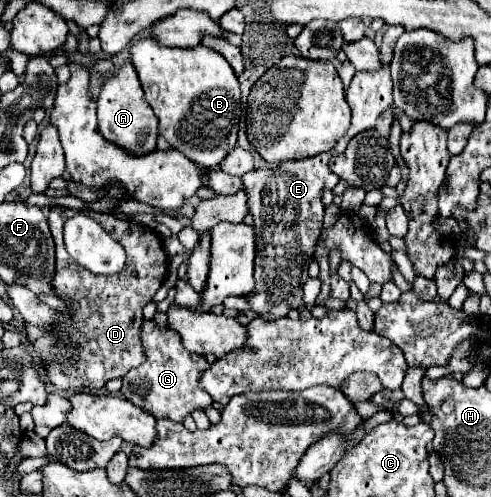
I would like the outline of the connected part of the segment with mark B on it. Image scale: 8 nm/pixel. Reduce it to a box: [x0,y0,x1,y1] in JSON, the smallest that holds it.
[130,39,240,169]

